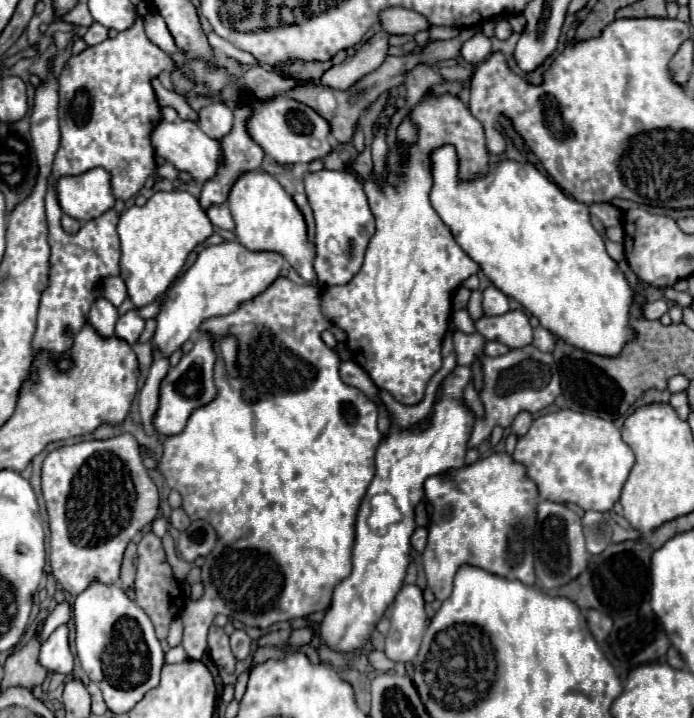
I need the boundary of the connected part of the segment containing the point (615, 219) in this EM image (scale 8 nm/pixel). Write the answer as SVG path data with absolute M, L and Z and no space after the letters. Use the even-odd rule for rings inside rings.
M592 204L590 212L598 216L604 226L618 226L622 222L622 214L612 204Z

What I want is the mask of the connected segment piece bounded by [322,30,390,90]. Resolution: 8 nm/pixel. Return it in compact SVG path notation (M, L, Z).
M378 30L354 56L346 58L338 66L332 66L322 76L322 84L336 90L348 90L362 76L378 70L388 56L388 38L390 34L386 30Z

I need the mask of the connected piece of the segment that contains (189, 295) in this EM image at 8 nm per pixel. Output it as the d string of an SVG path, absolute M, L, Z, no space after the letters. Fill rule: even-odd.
M226 240L222 244L204 248L198 254L194 266L170 288L162 312L156 316L158 326L152 344L160 352L170 356L192 336L192 332L198 330L202 320L230 314L244 300L250 300L256 294L264 292L278 278L282 266L284 266L284 256L276 252L254 252L234 240Z

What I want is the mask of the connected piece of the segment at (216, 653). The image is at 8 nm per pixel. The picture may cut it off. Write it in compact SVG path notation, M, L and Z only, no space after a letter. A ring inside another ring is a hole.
M210 626L208 632L208 640L210 640L210 656L218 666L224 666L226 672L234 672L234 654L230 650L230 642L228 642L228 634L224 632L224 628L220 626Z

